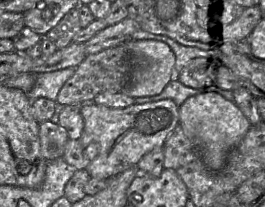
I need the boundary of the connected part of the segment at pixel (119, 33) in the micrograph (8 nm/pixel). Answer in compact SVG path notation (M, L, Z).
M126 17L122 21L105 27L92 38L84 43L85 54L96 54L102 50L124 44L131 40L130 35L141 30L139 25L133 19Z

